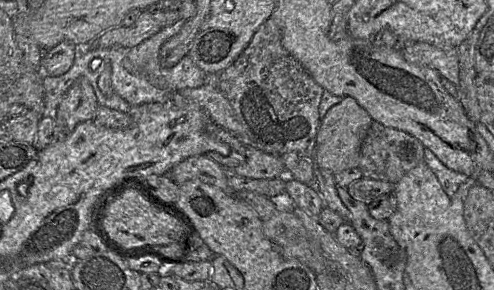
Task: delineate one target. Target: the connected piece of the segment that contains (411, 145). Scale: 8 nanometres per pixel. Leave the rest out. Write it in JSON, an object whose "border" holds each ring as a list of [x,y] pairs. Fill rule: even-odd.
{"border":[[[373,121],[361,147],[359,168],[364,178],[396,184],[407,172],[424,162],[424,154],[425,147],[417,138]]]}

